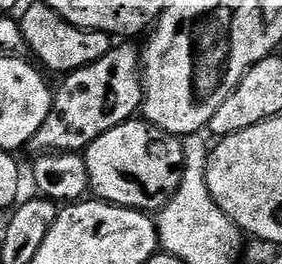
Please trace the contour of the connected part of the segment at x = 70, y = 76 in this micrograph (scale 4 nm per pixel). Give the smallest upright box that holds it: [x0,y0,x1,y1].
[28,41,142,153]

